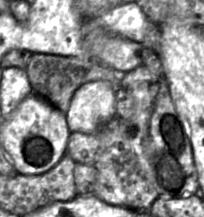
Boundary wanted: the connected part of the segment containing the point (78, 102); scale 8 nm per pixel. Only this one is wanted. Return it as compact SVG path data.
M107 81L82 85L66 113L69 130L92 134L113 119L116 116L116 90Z

